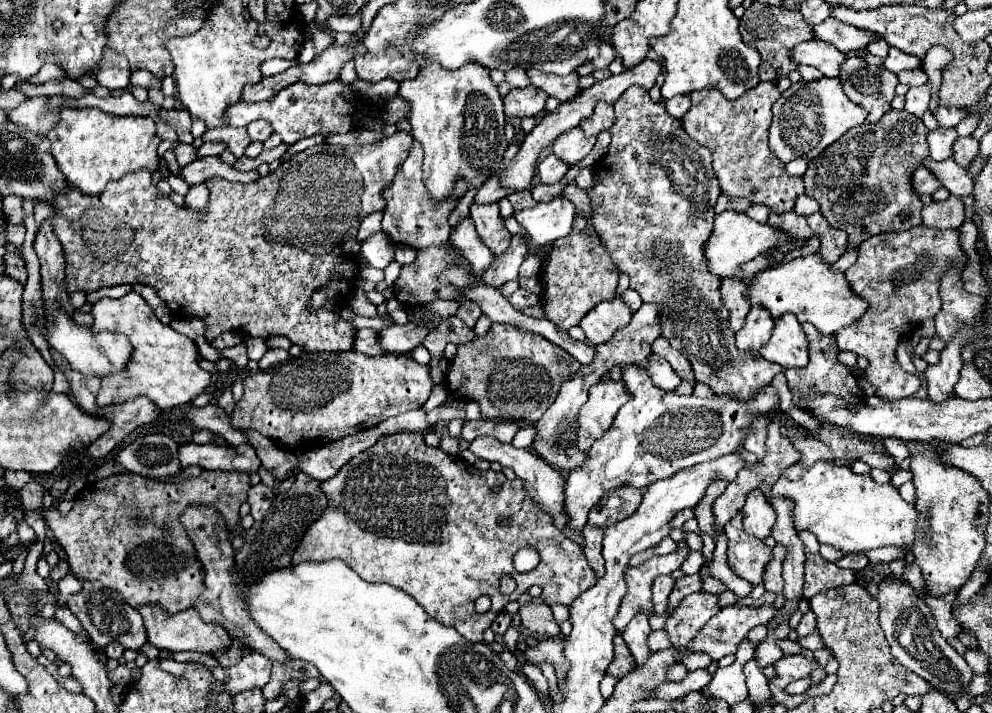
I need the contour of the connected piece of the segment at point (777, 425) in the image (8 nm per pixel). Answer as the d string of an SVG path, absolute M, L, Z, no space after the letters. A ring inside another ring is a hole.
M774 409L774 413L770 413L768 437L766 437L768 455L766 455L762 461L758 461L754 467L742 467L742 469L738 471L738 477L736 477L732 483L728 483L726 491L716 499L716 503L712 505L712 509L714 509L714 515L716 515L716 525L718 525L718 529L722 529L722 527L742 509L742 505L746 503L746 497L748 497L754 489L760 489L762 485L772 485L786 467L794 465L794 463L800 459L800 457L798 457L798 451L792 447L792 441L790 441L788 437L782 437L782 433L780 433L782 423L786 423L786 427L800 427L800 425L796 425L796 423L790 419L788 413L784 413L784 411L780 411L780 409Z

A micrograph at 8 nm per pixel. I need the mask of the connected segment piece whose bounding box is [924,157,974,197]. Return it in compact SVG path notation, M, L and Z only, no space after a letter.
M930 157L924 161L924 165L934 173L934 177L944 185L944 189L948 189L952 195L964 197L972 193L974 187L974 179L968 175L968 171L964 167L958 167L956 161L952 157L948 157L946 161L932 161Z

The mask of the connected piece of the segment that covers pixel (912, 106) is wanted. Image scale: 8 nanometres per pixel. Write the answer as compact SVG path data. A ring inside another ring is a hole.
M930 83L920 87L910 87L910 91L906 93L904 109L916 117L922 117L928 111L928 103L930 103Z

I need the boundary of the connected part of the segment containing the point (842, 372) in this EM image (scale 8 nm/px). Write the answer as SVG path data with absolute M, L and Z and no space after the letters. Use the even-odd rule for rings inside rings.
M804 323L804 333L808 339L808 351L810 351L810 363L802 369L786 369L788 375L788 387L792 389L792 405L798 409L806 409L806 405L800 405L802 399L810 399L812 395L822 395L822 393L830 393L836 397L842 397L844 401L848 401L848 405L858 405L864 401L864 393L858 387L858 379L852 375L852 371L842 365L838 361L838 345L834 341L834 335L822 335L818 333L818 329L814 329L814 325Z

